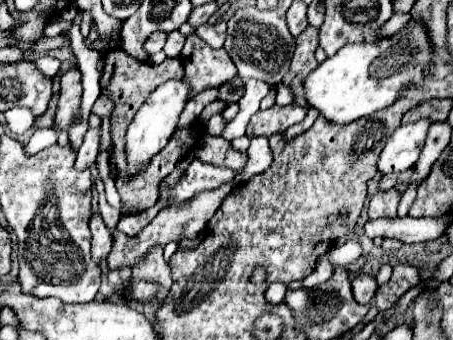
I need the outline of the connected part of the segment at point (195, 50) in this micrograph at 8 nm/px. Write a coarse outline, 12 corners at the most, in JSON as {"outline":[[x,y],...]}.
{"outline":[[187,36],[181,62],[193,96],[237,76],[223,48]]}

